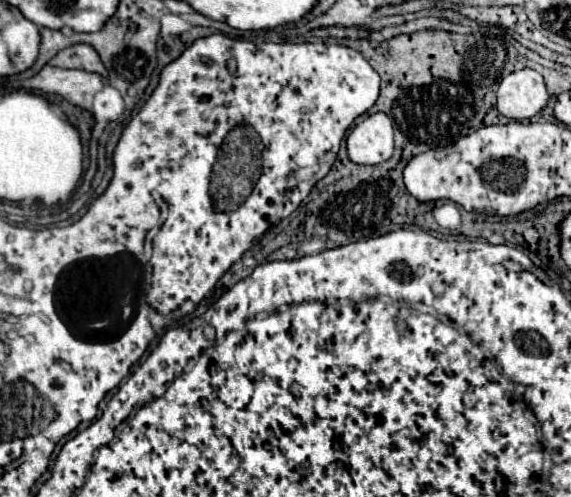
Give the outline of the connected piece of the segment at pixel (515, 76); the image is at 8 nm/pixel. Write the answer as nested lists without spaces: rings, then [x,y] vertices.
[[[522,68],[500,82],[498,112],[512,120],[526,120],[536,116],[548,98],[544,78],[532,68]]]

